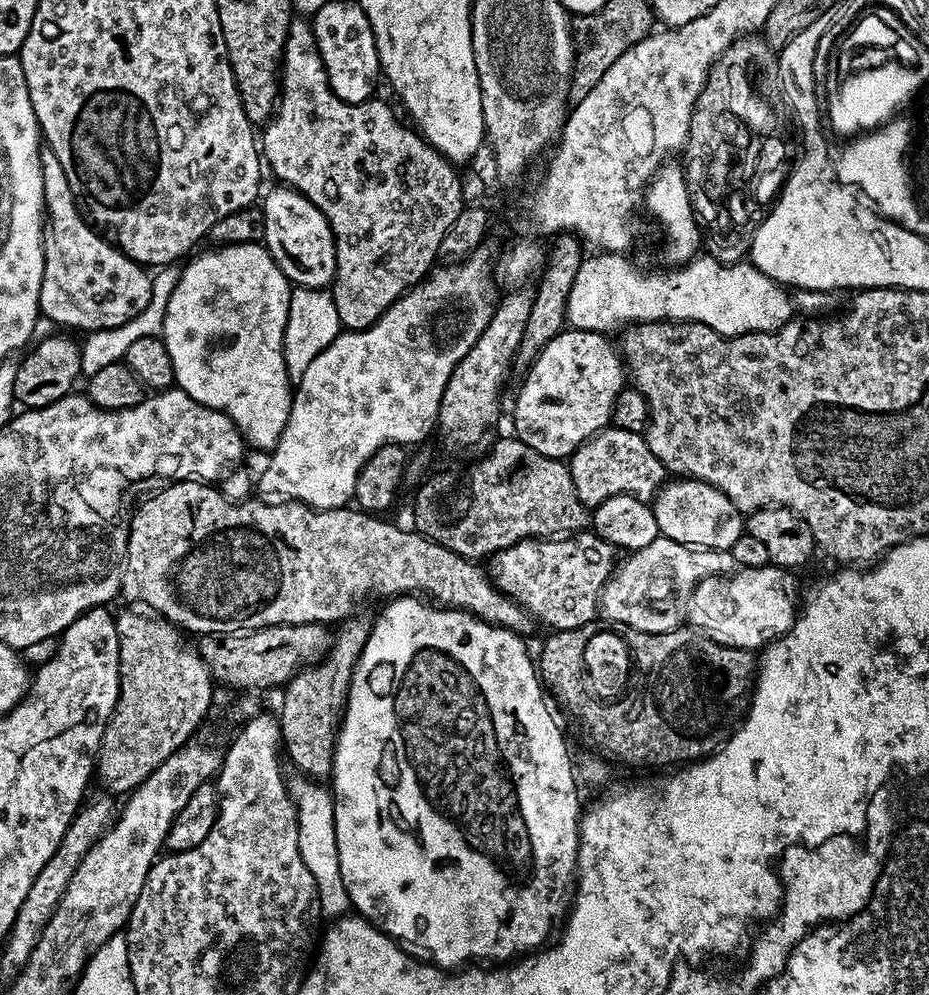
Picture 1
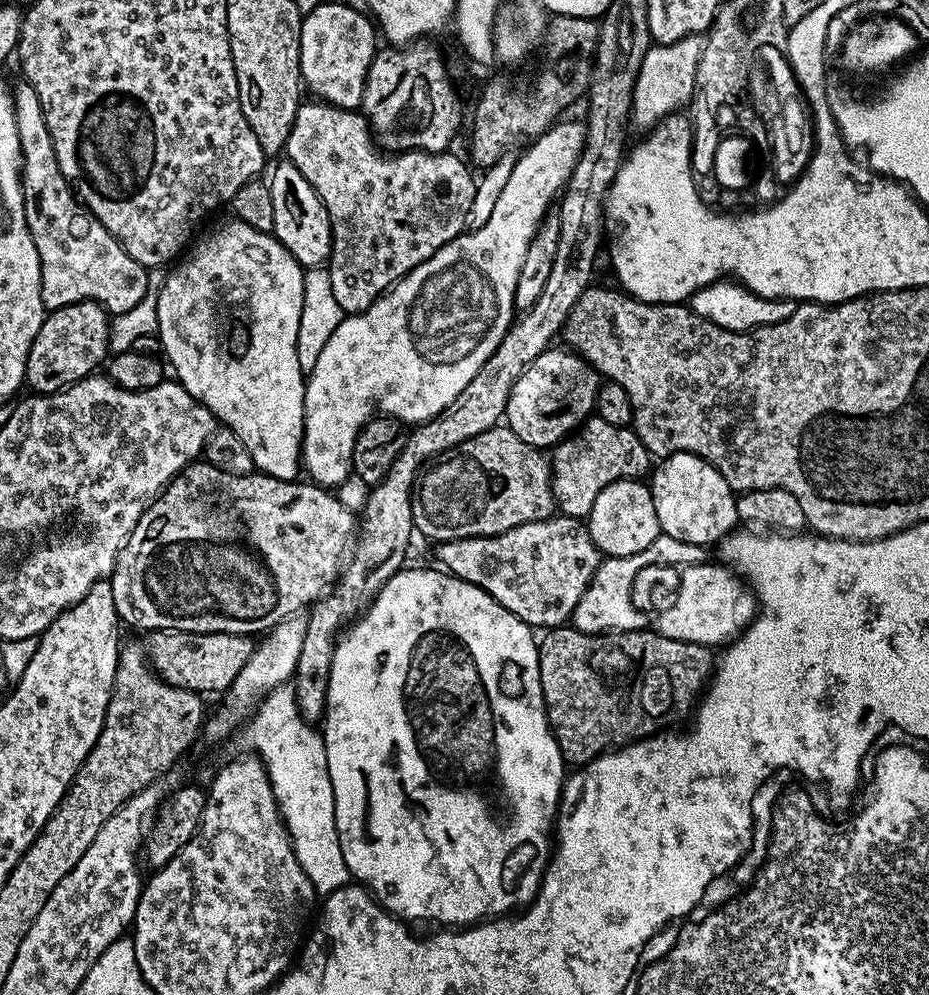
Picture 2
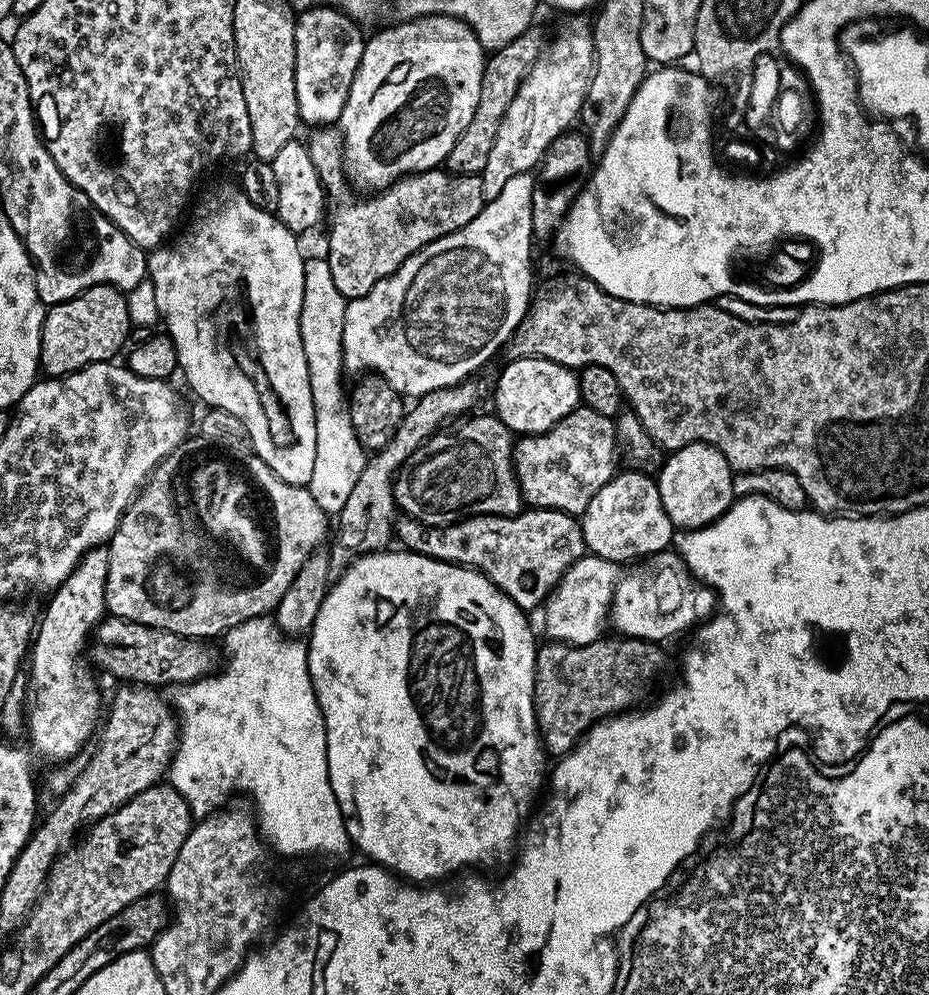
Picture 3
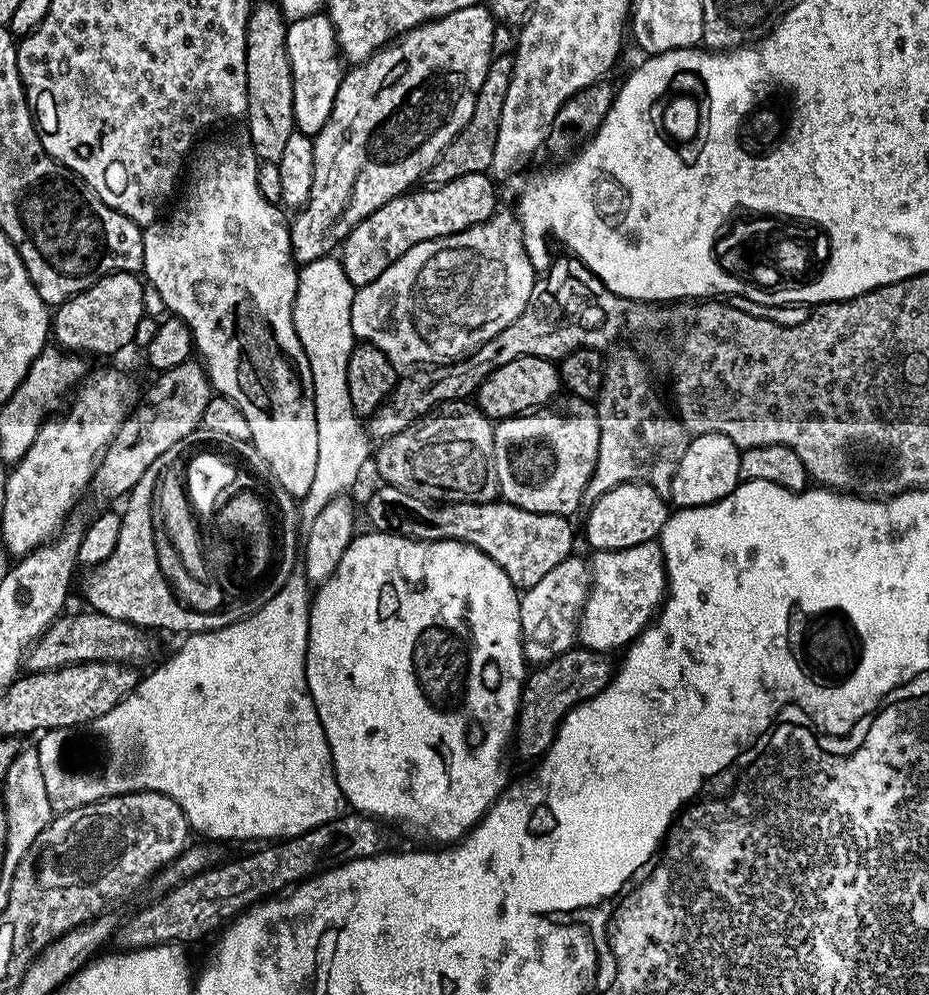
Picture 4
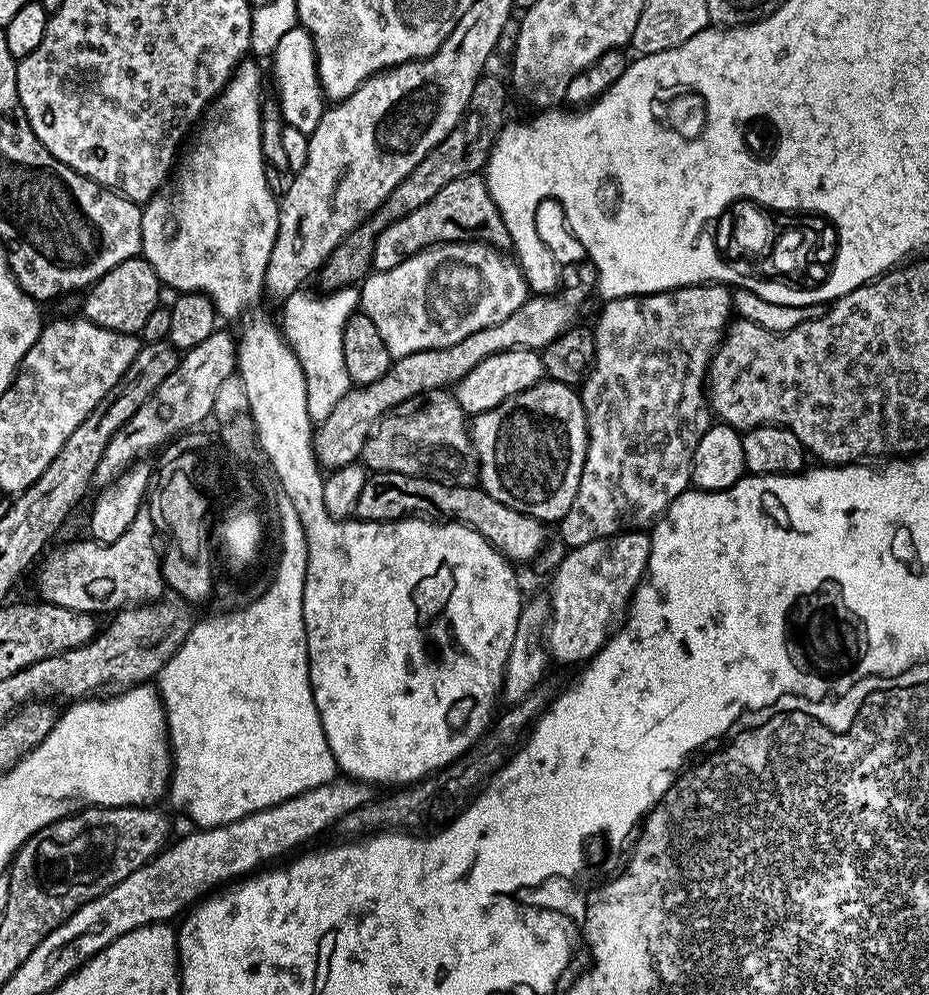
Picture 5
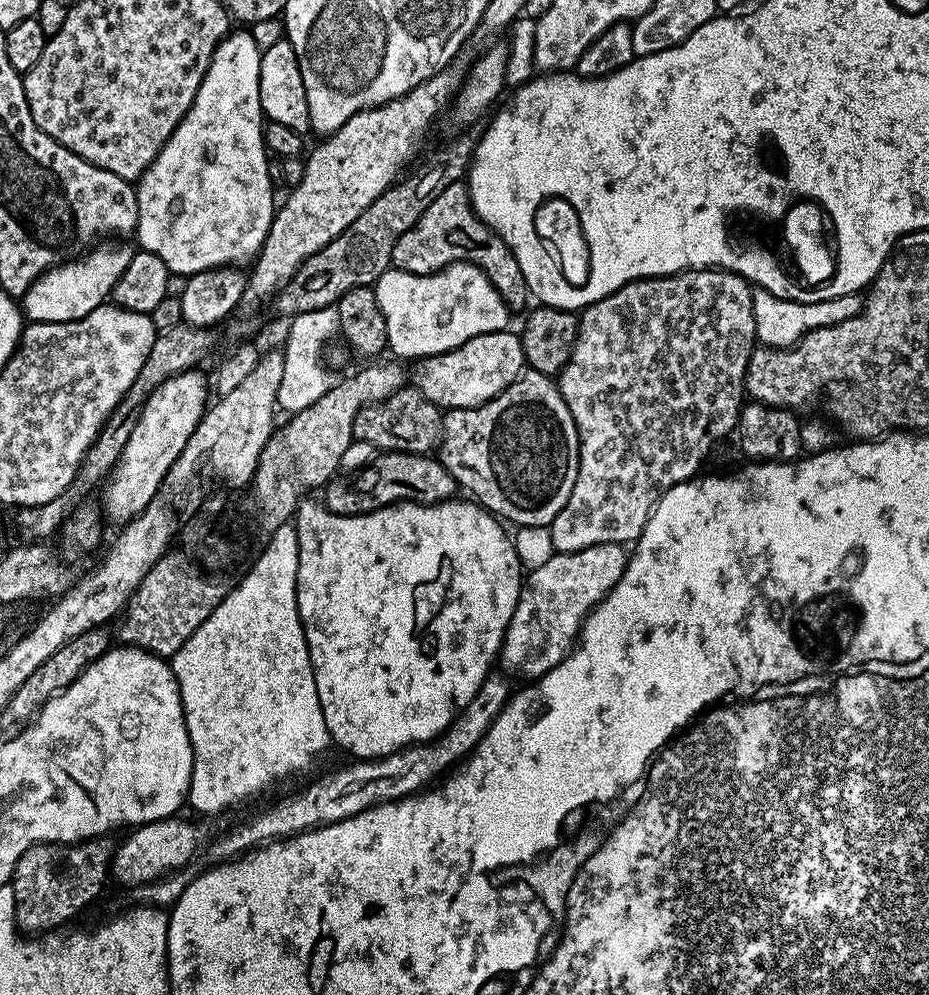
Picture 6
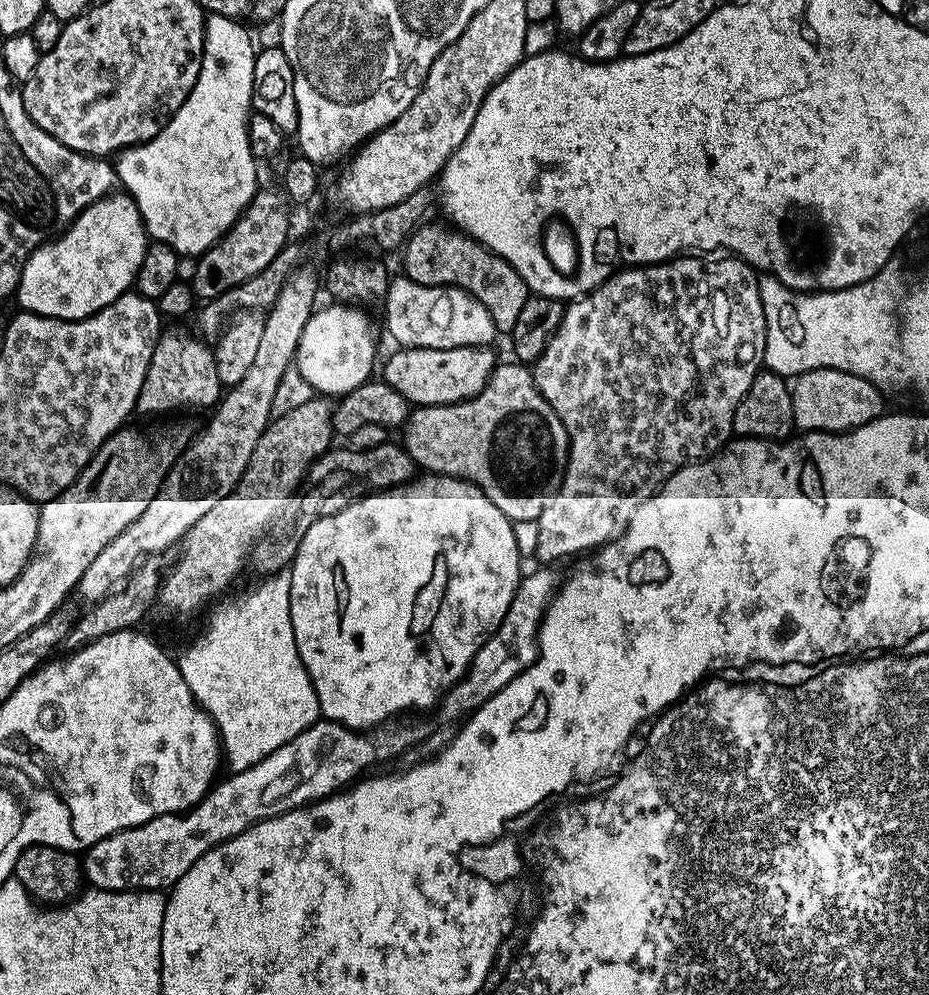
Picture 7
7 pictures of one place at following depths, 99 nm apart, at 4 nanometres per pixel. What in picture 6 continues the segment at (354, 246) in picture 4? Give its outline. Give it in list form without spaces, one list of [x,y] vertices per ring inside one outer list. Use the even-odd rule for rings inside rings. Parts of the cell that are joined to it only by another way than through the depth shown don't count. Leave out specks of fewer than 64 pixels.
[[[461,182],[446,186],[430,206],[426,206],[426,214],[394,242],[392,251],[392,267],[399,272],[409,272],[425,276],[431,272],[442,270],[451,264],[466,262],[478,266],[490,278],[494,290],[503,298],[509,309],[516,310],[530,300],[526,286],[526,278],[522,278],[522,266],[518,266],[518,258],[506,246],[506,242],[486,222],[476,217],[472,210],[472,199],[468,196],[467,183]]]

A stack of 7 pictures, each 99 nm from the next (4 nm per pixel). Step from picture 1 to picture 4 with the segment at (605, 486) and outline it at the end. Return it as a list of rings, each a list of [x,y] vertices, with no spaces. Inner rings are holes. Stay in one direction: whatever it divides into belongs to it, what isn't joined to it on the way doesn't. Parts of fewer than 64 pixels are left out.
[[[561,399],[555,406],[545,406],[519,416],[507,416],[504,420],[495,421],[494,462],[500,496],[507,503],[522,510],[566,517],[571,517],[572,512],[582,508],[584,491],[588,479],[594,474],[598,458],[598,418],[595,407],[589,401],[567,399]]]

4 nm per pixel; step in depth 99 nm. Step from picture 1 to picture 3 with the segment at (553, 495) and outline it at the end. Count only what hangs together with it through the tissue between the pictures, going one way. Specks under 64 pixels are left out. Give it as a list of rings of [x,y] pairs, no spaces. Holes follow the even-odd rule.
[[[477,414],[469,415],[467,419],[463,421],[465,424],[462,425],[461,428],[454,429],[453,432],[437,430],[433,436],[428,437],[426,443],[422,446],[418,446],[414,450],[414,454],[410,454],[410,458],[405,462],[403,468],[400,469],[392,486],[401,513],[413,516],[415,520],[423,524],[429,524],[435,528],[445,528],[451,524],[456,524],[459,520],[466,519],[468,516],[517,516],[519,512],[522,511],[520,484],[516,481],[516,467],[512,465],[512,454],[514,451],[513,433],[508,431],[508,427],[504,425],[495,414],[488,414],[488,416],[476,415]]]

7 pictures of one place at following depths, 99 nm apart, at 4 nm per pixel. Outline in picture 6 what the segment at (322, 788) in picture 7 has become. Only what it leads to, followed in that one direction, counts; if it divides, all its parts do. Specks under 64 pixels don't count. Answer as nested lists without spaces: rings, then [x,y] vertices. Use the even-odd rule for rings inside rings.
[[[181,818],[155,820],[149,824],[133,827],[132,832],[121,844],[115,845],[112,854],[110,876],[113,881],[127,886],[151,884],[153,880],[160,880],[169,872],[187,869],[192,855],[200,848],[200,828]]]

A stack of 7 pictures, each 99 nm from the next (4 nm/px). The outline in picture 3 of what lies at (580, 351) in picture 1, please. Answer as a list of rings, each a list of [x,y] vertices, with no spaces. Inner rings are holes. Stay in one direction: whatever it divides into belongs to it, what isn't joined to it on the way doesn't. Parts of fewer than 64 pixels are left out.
[[[546,358],[508,360],[496,380],[494,414],[513,434],[541,436],[562,422],[580,402],[580,377],[575,371]]]

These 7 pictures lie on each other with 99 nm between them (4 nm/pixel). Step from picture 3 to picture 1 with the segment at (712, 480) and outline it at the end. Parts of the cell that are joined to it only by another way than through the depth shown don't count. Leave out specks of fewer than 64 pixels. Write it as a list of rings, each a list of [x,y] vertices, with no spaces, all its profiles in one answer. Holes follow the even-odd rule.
[[[673,480],[667,481],[657,492],[651,505],[659,535],[688,547],[714,549],[716,552],[735,549],[738,540],[743,539],[746,522],[743,513],[738,511],[732,500],[701,480]]]

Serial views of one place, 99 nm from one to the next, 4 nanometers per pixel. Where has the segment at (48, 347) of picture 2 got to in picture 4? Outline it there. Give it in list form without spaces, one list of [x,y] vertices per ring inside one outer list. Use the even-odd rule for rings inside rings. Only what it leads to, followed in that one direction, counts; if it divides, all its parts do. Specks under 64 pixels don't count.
[[[112,272],[64,301],[55,309],[50,320],[50,332],[55,343],[63,351],[89,357],[112,356],[129,347],[135,338],[138,322],[145,316],[144,285],[145,281],[137,273]]]

